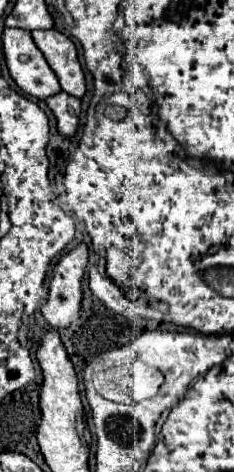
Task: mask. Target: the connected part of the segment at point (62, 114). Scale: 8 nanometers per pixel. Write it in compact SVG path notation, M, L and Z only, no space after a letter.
M60 91L48 99L44 99L46 105L52 109L56 117L58 133L64 137L72 137L78 127L78 115L80 115L80 99Z

